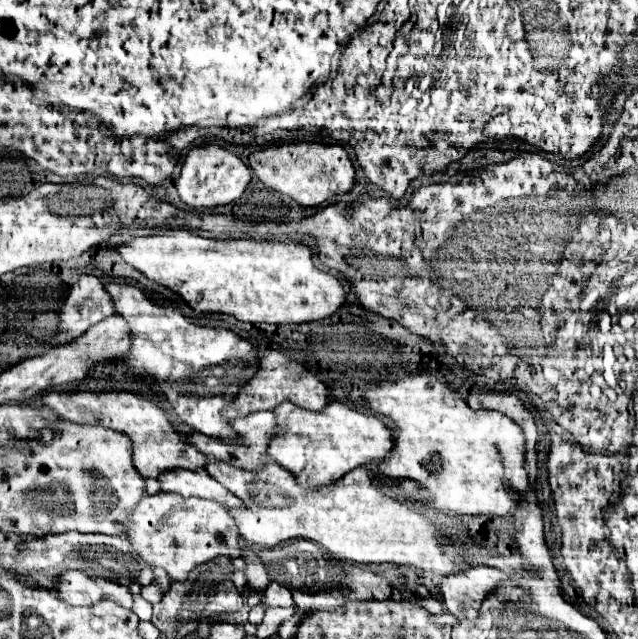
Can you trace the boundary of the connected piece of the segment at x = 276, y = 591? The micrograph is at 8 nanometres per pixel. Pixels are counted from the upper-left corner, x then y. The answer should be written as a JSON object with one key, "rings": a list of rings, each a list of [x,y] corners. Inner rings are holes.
{"rings":[[[270,583],[264,591],[264,605],[266,607],[292,607],[294,599],[288,587],[280,583]]]}

